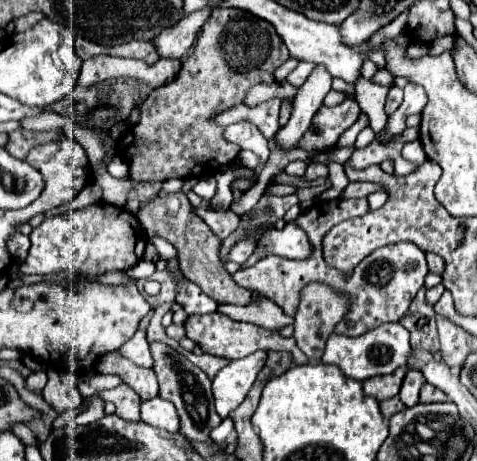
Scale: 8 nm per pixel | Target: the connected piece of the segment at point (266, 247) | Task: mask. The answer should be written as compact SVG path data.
M286 224L282 230L274 228L270 232L266 232L260 238L254 254L242 264L242 268L256 264L260 258L266 258L270 254L282 256L282 258L288 258L288 260L292 260L292 258L304 260L306 256L310 256L312 250L314 248L312 248L306 232L296 224Z

